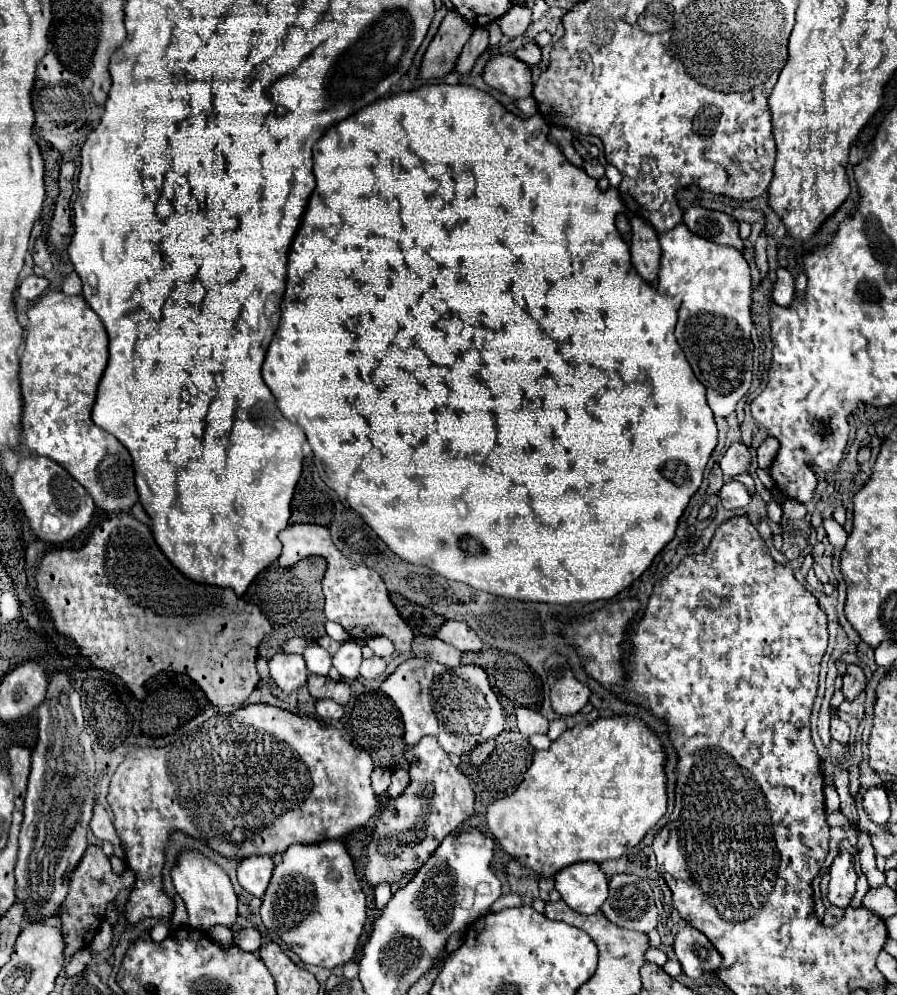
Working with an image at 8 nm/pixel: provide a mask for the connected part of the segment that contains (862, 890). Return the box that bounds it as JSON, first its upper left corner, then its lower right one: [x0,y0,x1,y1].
[848,875,870,907]

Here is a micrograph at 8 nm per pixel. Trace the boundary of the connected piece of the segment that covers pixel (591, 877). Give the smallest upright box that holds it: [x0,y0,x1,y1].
[556,863,608,915]

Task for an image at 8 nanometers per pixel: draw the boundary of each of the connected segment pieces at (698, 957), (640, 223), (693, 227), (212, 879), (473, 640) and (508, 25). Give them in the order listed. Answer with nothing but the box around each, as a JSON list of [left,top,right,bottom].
[[674,925,722,979],[630,215,660,283],[684,207,744,253],[172,849,238,931],[438,621,482,651],[498,5,532,39]]

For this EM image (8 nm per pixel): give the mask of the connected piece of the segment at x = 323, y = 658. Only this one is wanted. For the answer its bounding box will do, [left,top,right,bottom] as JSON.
[304,643,332,675]

